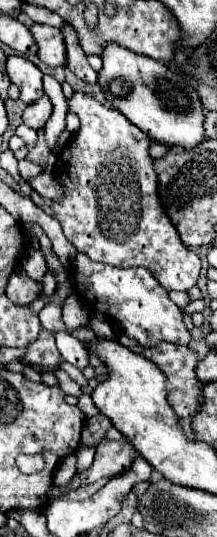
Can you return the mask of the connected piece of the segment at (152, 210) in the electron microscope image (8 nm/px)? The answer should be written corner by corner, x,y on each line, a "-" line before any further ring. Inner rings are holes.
76,92
70,108
80,118
80,130
54,164
54,176
64,186
64,194
51,207
66,238
96,262
120,268
144,266
156,272
166,290
192,288
200,274
200,258
182,244
158,202
158,176
148,156
146,134
118,110
98,104
88,94

